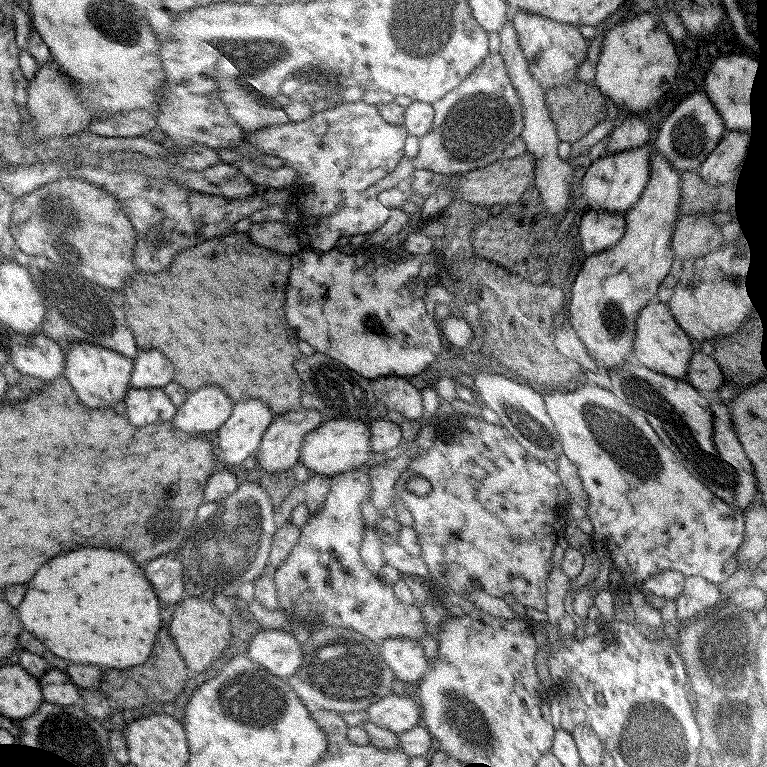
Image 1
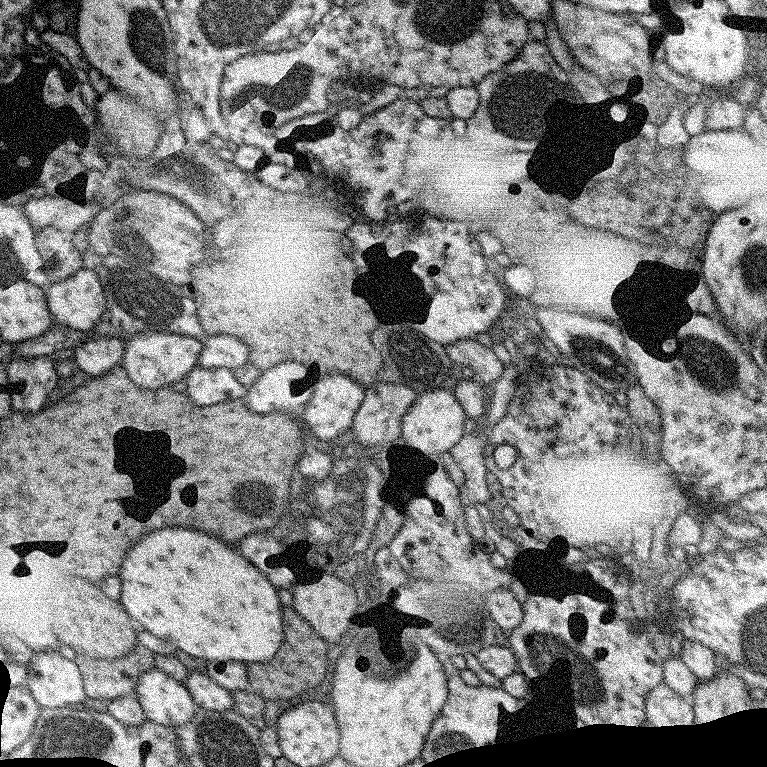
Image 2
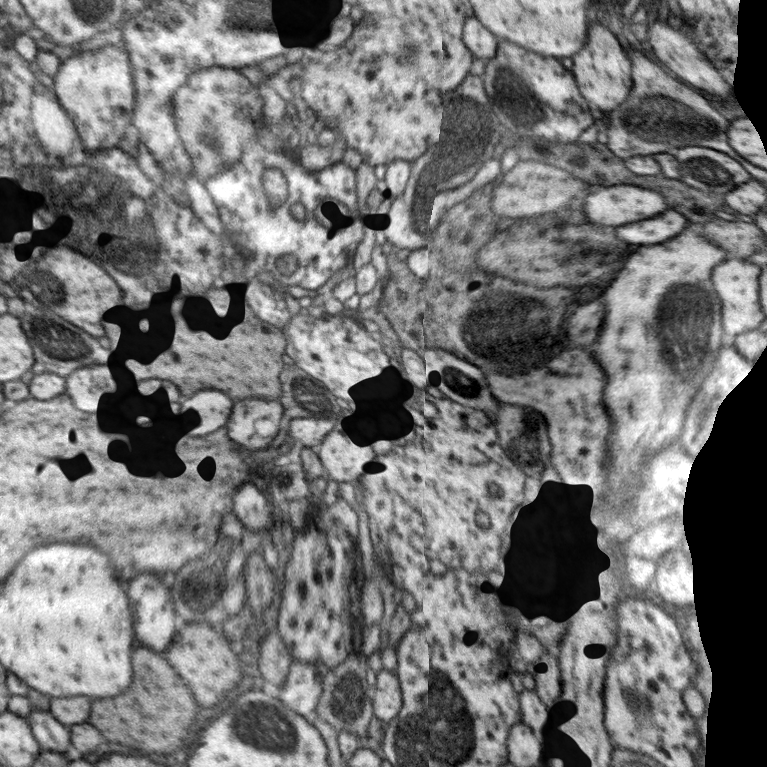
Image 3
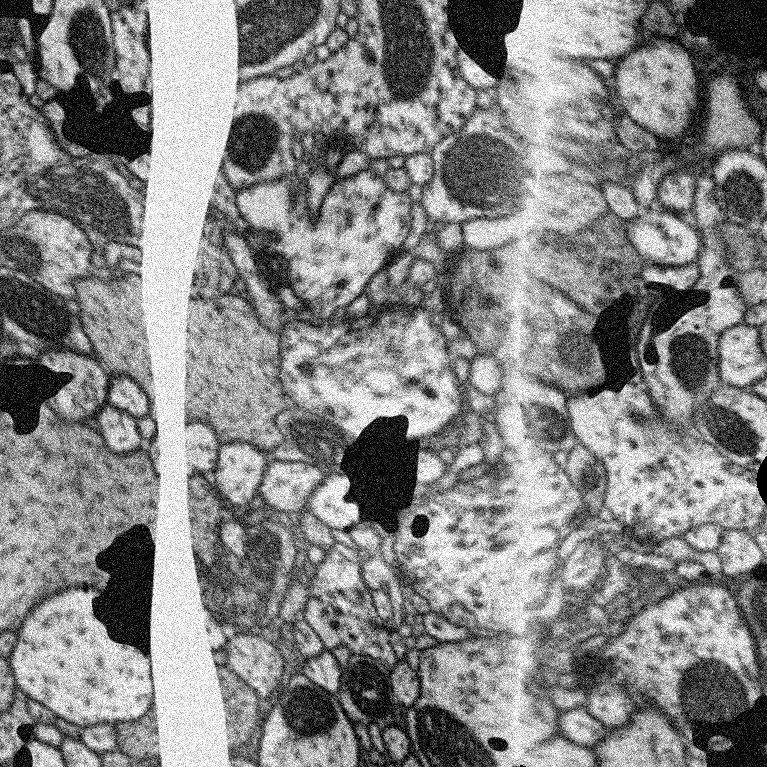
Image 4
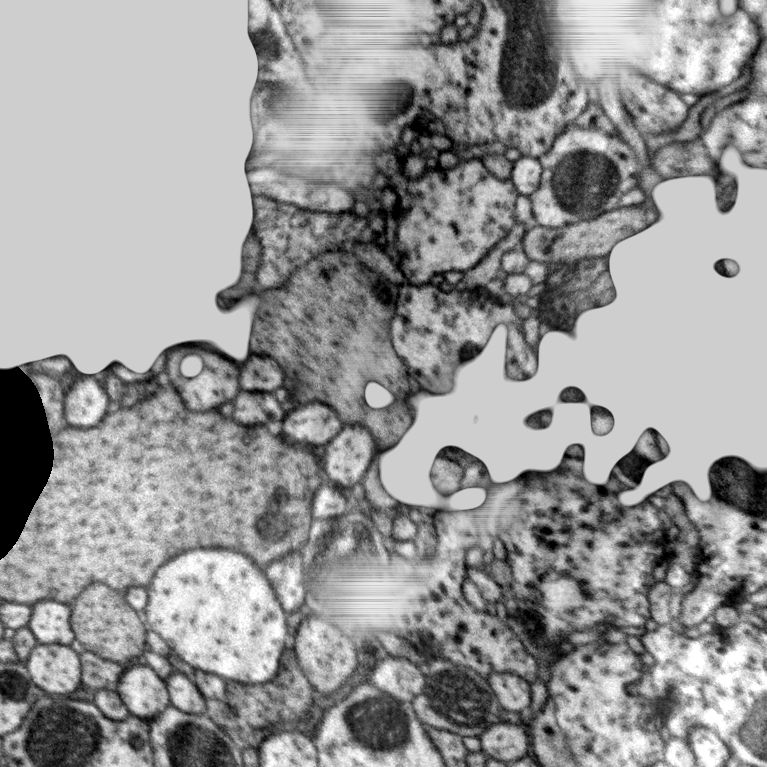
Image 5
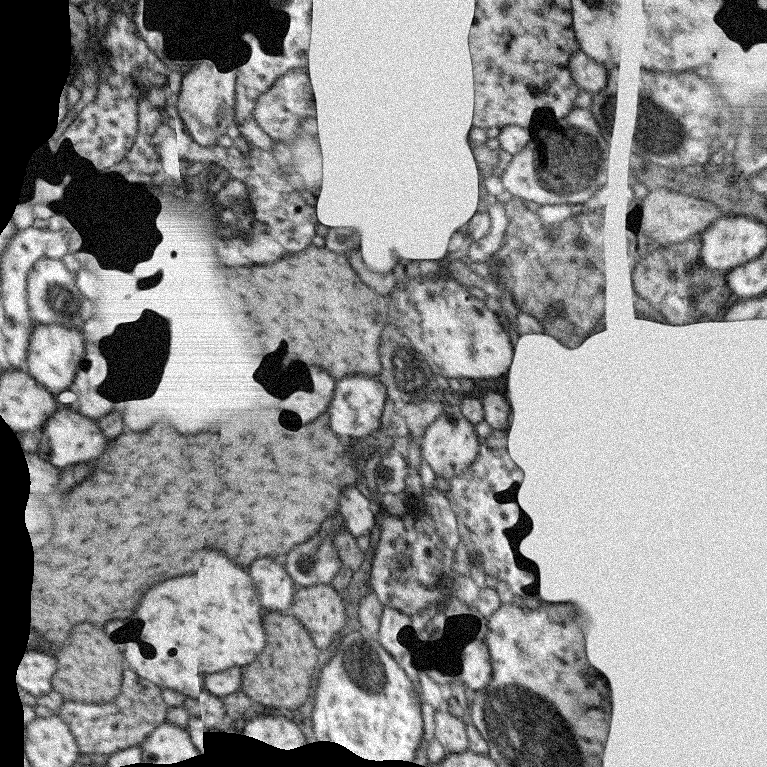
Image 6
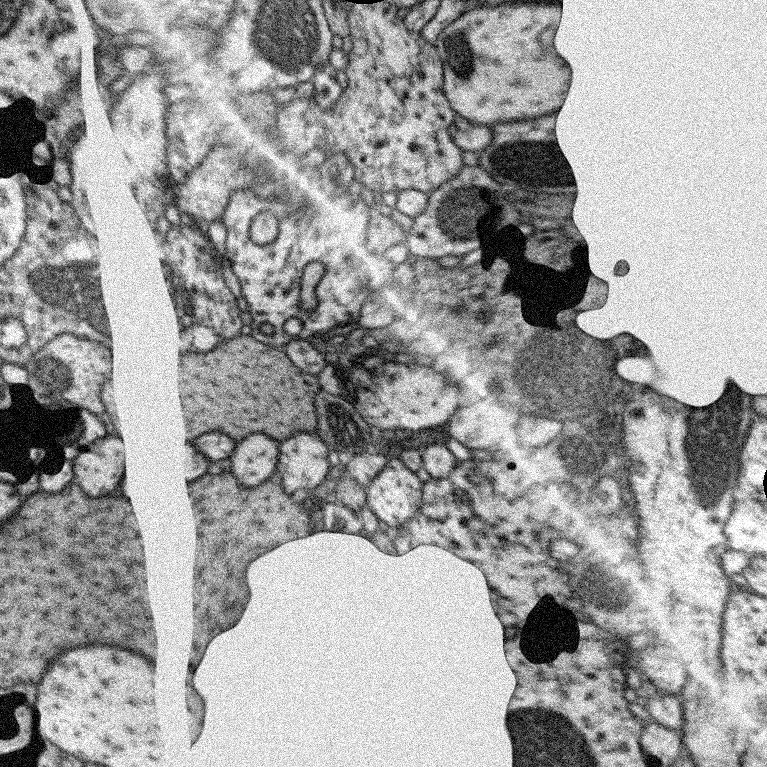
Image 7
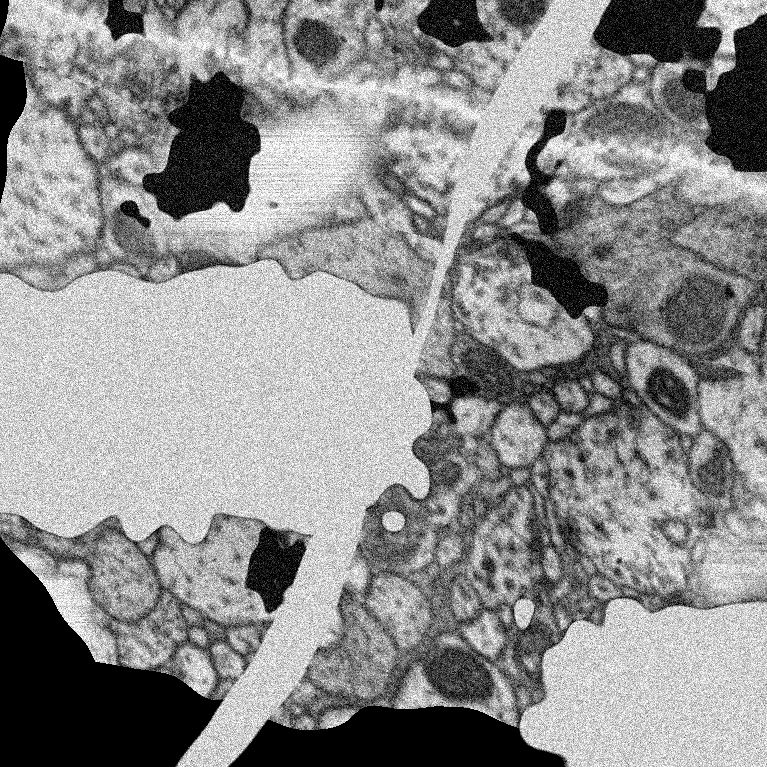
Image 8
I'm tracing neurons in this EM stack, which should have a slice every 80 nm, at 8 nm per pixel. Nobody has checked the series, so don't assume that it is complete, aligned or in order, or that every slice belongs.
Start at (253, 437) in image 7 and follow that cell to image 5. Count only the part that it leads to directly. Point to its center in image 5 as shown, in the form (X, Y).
(317, 424)

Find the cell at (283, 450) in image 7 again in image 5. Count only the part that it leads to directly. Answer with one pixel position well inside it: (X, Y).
(346, 461)

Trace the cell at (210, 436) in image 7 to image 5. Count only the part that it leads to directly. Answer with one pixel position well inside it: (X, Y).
(262, 374)

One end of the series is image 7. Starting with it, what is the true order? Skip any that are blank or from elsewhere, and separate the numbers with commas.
7, 6, 3, 8, 4, 2, 1, 5

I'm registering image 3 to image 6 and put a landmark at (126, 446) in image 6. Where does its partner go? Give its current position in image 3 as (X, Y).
(33, 407)

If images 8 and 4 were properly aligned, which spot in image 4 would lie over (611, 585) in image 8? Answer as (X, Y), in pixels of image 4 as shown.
(447, 623)

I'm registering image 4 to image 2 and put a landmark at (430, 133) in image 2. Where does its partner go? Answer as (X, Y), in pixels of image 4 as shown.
(390, 208)

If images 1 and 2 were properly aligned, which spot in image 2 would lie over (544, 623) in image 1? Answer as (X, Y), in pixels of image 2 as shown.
(631, 566)

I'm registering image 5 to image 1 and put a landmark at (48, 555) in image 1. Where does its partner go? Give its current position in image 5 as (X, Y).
(163, 557)

